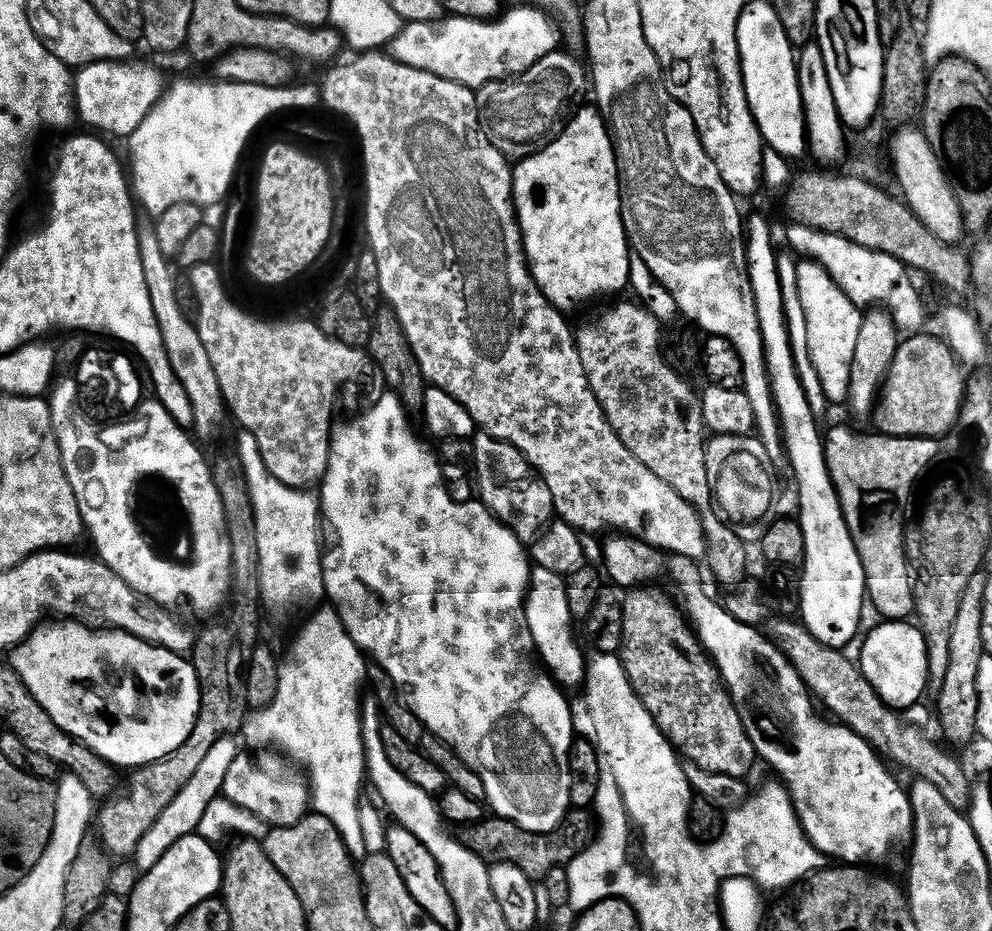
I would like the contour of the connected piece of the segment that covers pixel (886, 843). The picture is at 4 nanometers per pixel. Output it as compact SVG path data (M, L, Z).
M846 726L842 732L832 732L832 736L824 736L824 740L816 740L816 748L804 748L804 744L795 748L791 743L783 746L783 743L776 742L768 756L776 760L771 771L781 781L788 776L782 784L788 791L807 843L812 843L822 855L833 856L836 859L833 861L848 866L880 864L891 854L892 847L900 848L903 844L905 847L909 843L912 835L909 793L905 789L903 792L899 782L884 769L885 761L878 755L877 749L851 728Z

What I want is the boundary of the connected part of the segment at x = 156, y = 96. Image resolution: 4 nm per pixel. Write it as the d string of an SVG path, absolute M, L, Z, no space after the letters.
M132 63L86 64L75 73L74 108L79 119L81 116L92 127L89 129L100 134L109 132L112 136L131 137L133 130L164 95L166 83L164 84L163 78L160 77L159 70L148 64Z

